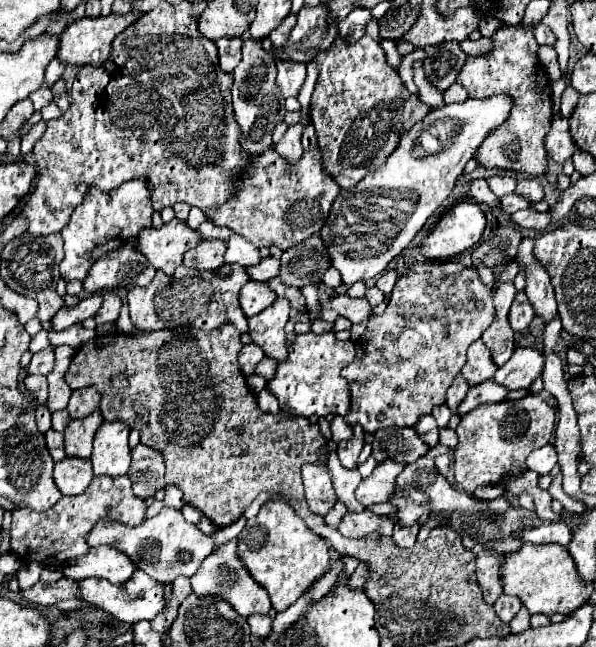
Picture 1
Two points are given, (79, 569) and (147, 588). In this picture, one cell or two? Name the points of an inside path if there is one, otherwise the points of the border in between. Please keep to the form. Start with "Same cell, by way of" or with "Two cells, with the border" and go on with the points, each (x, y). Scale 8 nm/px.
Two cells, with the border (76, 581), (80, 581), (82, 578), (94, 577), (104, 579), (113, 585), (124, 585), (124, 582), (130, 580), (135, 570)

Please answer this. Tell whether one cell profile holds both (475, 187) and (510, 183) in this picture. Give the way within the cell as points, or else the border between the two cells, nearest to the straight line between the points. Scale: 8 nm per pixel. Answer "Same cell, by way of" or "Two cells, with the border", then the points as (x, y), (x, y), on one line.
Two cells, with the border (487, 179), (487, 183), (490, 187), (490, 190), (492, 190), (492, 192), (500, 199)

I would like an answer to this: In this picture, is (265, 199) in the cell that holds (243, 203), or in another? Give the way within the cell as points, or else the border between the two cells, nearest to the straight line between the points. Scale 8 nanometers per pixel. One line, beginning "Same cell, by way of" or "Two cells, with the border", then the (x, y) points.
Same cell, by way of (254, 201)

